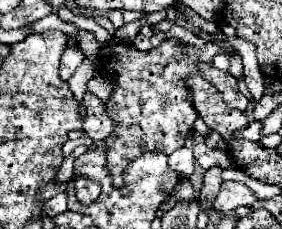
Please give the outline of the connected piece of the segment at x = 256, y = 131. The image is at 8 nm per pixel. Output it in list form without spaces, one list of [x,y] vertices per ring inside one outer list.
[[[252,121],[246,129],[240,129],[234,133],[236,139],[248,139],[248,141],[260,141],[260,129],[262,129],[262,123],[260,121]]]

